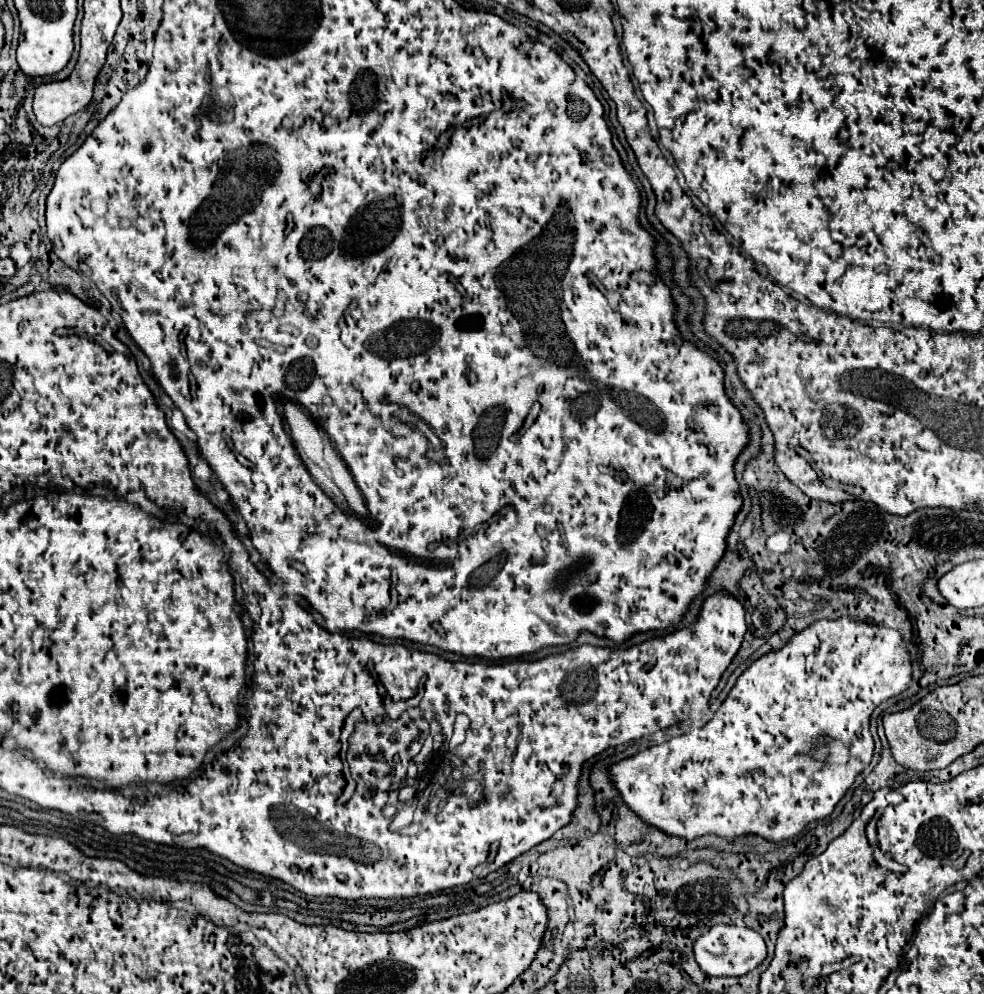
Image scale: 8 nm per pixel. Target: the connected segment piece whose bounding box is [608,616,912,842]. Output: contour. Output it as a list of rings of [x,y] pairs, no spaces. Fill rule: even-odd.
[[[840,616],[836,620],[816,620],[814,624],[806,626],[802,632],[796,632],[786,646],[782,646],[780,650],[768,652],[764,656],[760,656],[756,662],[752,662],[736,680],[734,688],[730,690],[726,702],[722,704],[722,708],[714,714],[714,718],[710,722],[706,722],[702,728],[698,730],[690,730],[682,736],[676,736],[664,744],[656,744],[650,748],[642,748],[640,752],[636,752],[630,758],[624,758],[620,762],[614,762],[608,766],[608,778],[612,782],[612,786],[616,788],[618,796],[622,798],[622,802],[648,826],[662,830],[668,836],[680,836],[686,840],[694,840],[700,838],[704,834],[716,834],[722,838],[738,838],[738,836],[748,836],[748,834],[756,834],[762,836],[770,842],[782,842],[788,840],[796,834],[800,834],[804,830],[806,824],[810,824],[812,820],[820,820],[832,814],[834,806],[844,798],[844,794],[848,792],[848,788],[854,784],[856,776],[870,764],[872,754],[874,754],[874,740],[870,734],[870,714],[876,706],[880,706],[884,700],[902,694],[908,686],[912,684],[912,656],[908,650],[908,644],[904,642],[902,634],[894,628],[888,628],[886,624],[870,624],[870,622],[860,622],[852,616]],[[836,746],[844,746],[844,750],[848,750],[848,760],[842,762],[840,758],[834,758],[834,750]]]

